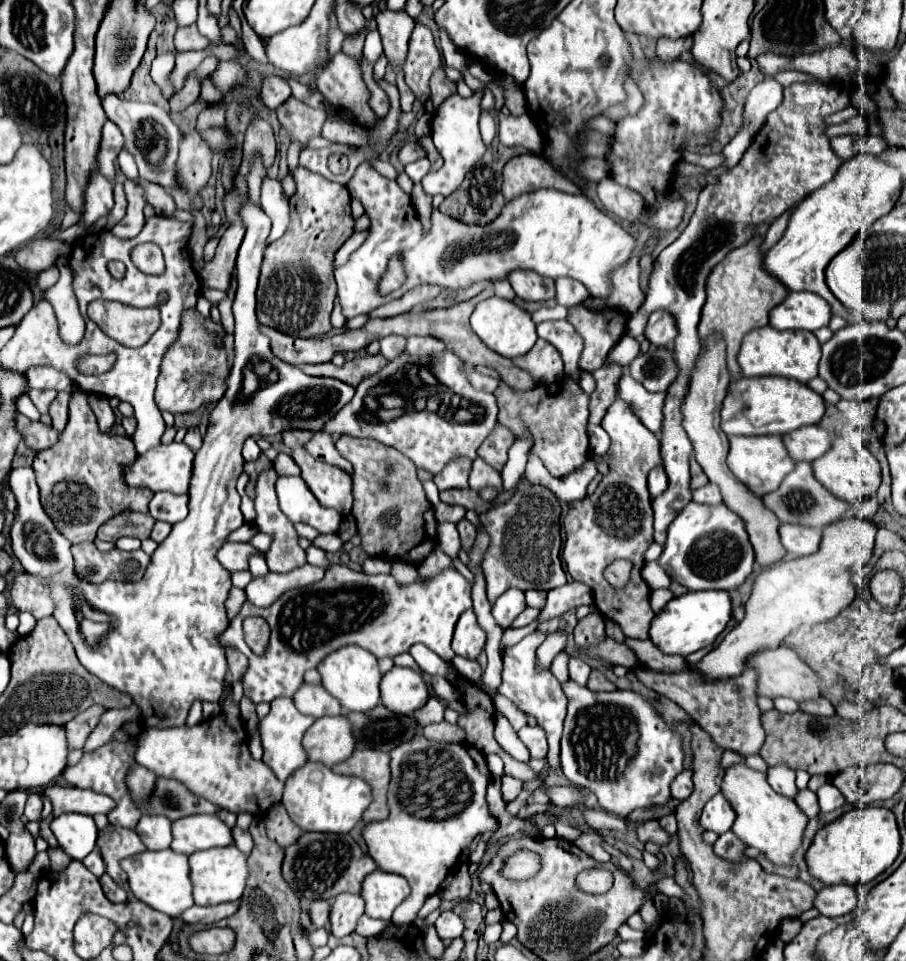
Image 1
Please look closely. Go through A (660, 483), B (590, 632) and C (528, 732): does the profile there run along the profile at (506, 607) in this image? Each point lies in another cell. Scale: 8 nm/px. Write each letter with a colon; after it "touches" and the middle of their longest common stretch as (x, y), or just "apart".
A: apart
B: apart
C: apart

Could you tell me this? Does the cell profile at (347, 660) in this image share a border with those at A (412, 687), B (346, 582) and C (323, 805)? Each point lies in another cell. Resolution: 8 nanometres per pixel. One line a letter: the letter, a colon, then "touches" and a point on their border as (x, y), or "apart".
A: touches (379, 689)
B: touches (349, 645)
C: apart

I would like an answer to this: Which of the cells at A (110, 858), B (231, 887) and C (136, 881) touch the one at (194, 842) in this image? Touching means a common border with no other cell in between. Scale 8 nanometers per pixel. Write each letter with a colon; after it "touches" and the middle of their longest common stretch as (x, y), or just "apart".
A: apart
B: touches (210, 848)
C: touches (178, 851)

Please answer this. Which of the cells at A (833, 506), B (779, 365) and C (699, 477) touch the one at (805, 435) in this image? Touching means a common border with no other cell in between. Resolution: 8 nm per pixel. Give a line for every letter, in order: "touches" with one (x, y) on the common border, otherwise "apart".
A: touches (803, 461)
B: apart
C: apart

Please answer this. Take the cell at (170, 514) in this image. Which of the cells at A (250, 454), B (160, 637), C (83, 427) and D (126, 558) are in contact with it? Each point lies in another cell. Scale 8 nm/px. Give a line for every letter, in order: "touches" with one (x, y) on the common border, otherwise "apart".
A: apart
B: touches (187, 509)
C: touches (148, 502)
D: apart

